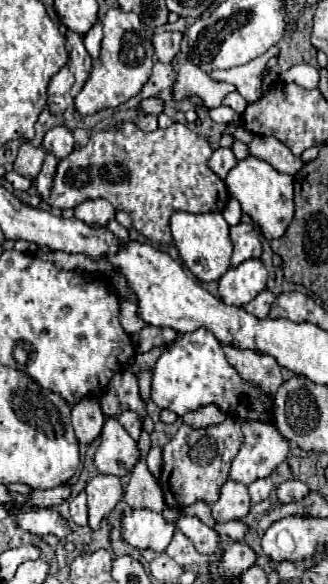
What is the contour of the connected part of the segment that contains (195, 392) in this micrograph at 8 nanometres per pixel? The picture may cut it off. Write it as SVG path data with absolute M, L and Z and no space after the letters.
M206 329L184 333L172 347L168 347L152 369L152 393L150 399L160 409L170 409L176 415L198 411L206 405L218 405L220 411L230 413L238 419L252 419L272 423L274 399L266 395L254 383L248 383L236 375L236 369L228 363L220 341Z

